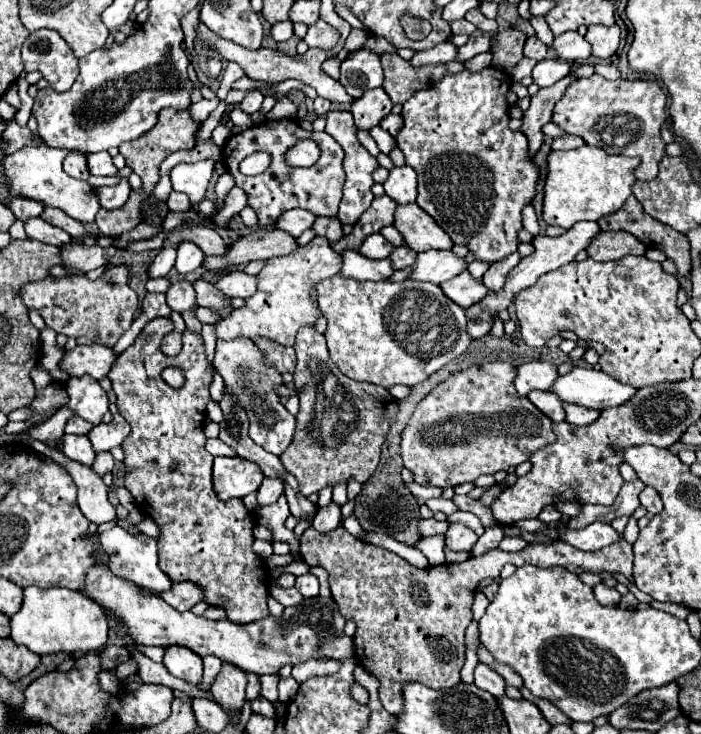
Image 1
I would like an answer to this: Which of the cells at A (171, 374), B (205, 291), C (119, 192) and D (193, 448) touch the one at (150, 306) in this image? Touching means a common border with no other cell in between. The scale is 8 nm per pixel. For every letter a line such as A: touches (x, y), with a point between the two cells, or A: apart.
A: apart
B: apart
C: apart
D: touches (151, 320)

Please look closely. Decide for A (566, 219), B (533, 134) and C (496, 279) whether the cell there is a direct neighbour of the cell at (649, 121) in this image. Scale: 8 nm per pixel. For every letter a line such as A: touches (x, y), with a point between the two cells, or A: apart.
A: touches (617, 154)
B: touches (559, 98)
C: apart

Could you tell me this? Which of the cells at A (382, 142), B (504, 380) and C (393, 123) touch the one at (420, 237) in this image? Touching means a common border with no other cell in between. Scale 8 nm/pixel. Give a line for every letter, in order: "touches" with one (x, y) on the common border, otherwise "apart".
A: apart
B: apart
C: apart

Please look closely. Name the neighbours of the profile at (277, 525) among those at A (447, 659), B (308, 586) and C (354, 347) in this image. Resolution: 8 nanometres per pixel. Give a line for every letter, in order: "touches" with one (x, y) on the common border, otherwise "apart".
A: touches (299, 546)
B: apart
C: apart

